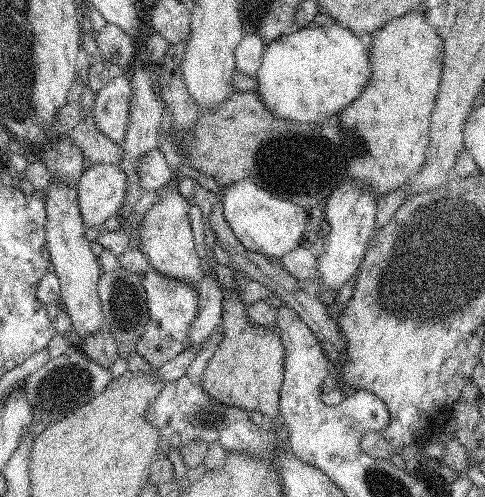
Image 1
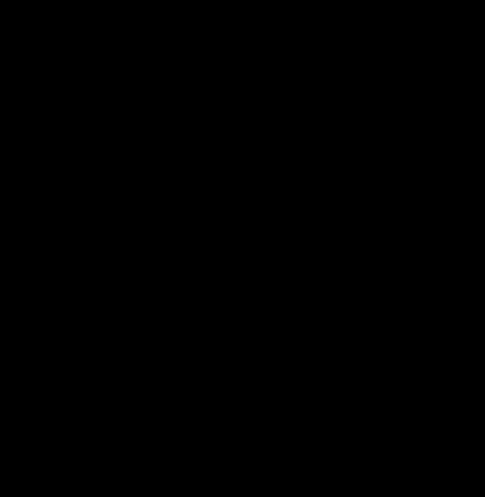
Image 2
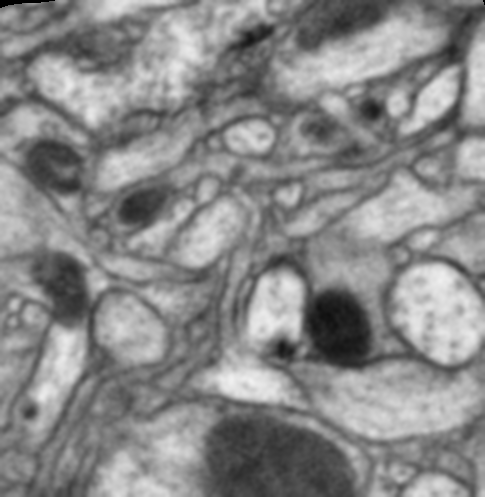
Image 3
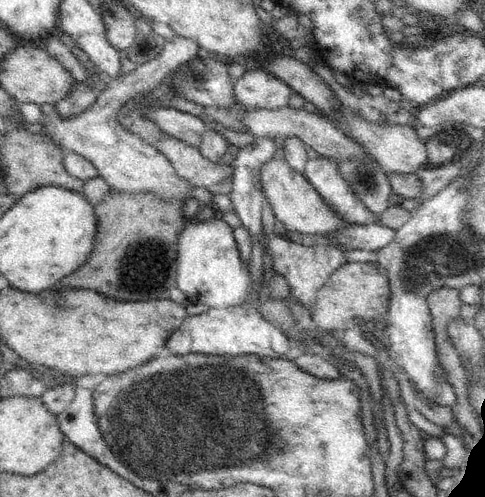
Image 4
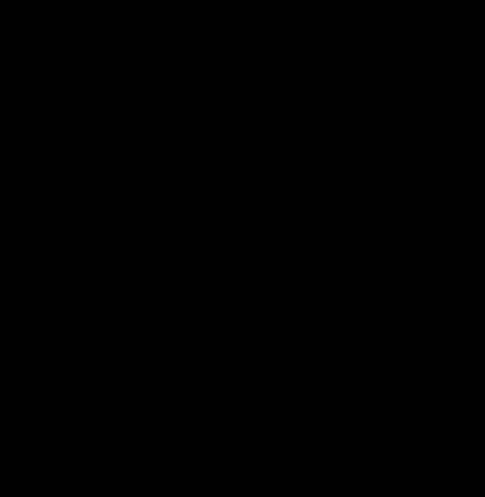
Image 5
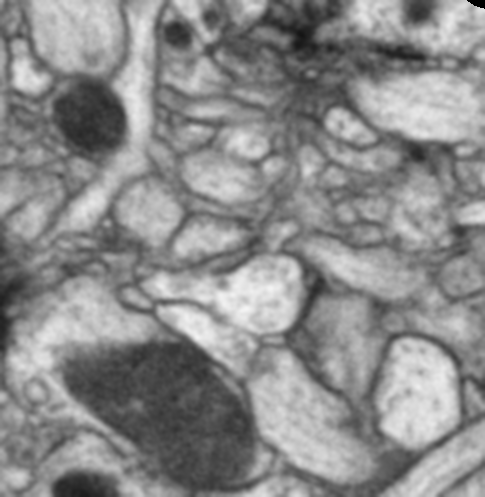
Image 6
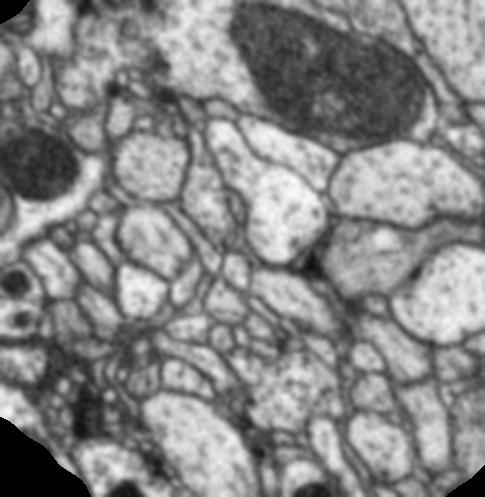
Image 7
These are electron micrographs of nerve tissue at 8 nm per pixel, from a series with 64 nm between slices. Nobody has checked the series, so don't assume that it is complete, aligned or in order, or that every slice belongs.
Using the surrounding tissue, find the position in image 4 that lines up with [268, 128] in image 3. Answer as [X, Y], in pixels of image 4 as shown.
[244, 81]

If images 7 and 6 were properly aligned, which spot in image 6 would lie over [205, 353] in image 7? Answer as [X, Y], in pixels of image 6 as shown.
[336, 156]

